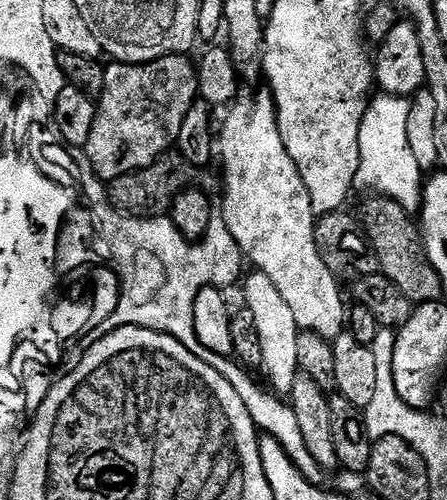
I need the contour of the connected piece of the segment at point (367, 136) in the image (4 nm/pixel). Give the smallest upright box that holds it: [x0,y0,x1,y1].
[356,94,424,213]

